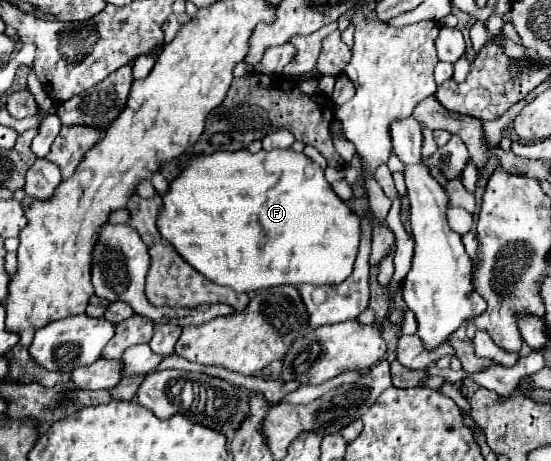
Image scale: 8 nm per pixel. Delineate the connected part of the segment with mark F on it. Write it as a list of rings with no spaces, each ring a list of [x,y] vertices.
[[[241,149],[241,151],[215,151],[211,155],[193,157],[181,169],[181,173],[169,183],[169,191],[163,195],[163,209],[159,211],[157,229],[171,243],[171,247],[209,281],[231,287],[233,291],[257,291],[257,289],[267,289],[267,287],[275,287],[275,285],[285,285],[285,283],[289,283],[289,285],[301,285],[301,283],[327,285],[327,283],[331,283],[333,285],[333,283],[345,281],[353,271],[353,263],[355,263],[355,255],[357,255],[357,247],[359,247],[359,235],[361,235],[359,223],[361,223],[361,219],[353,211],[349,211],[347,203],[341,201],[333,193],[331,185],[325,181],[323,169],[317,163],[313,163],[311,159],[307,159],[303,153],[295,153],[291,149],[249,153],[247,149]]]

